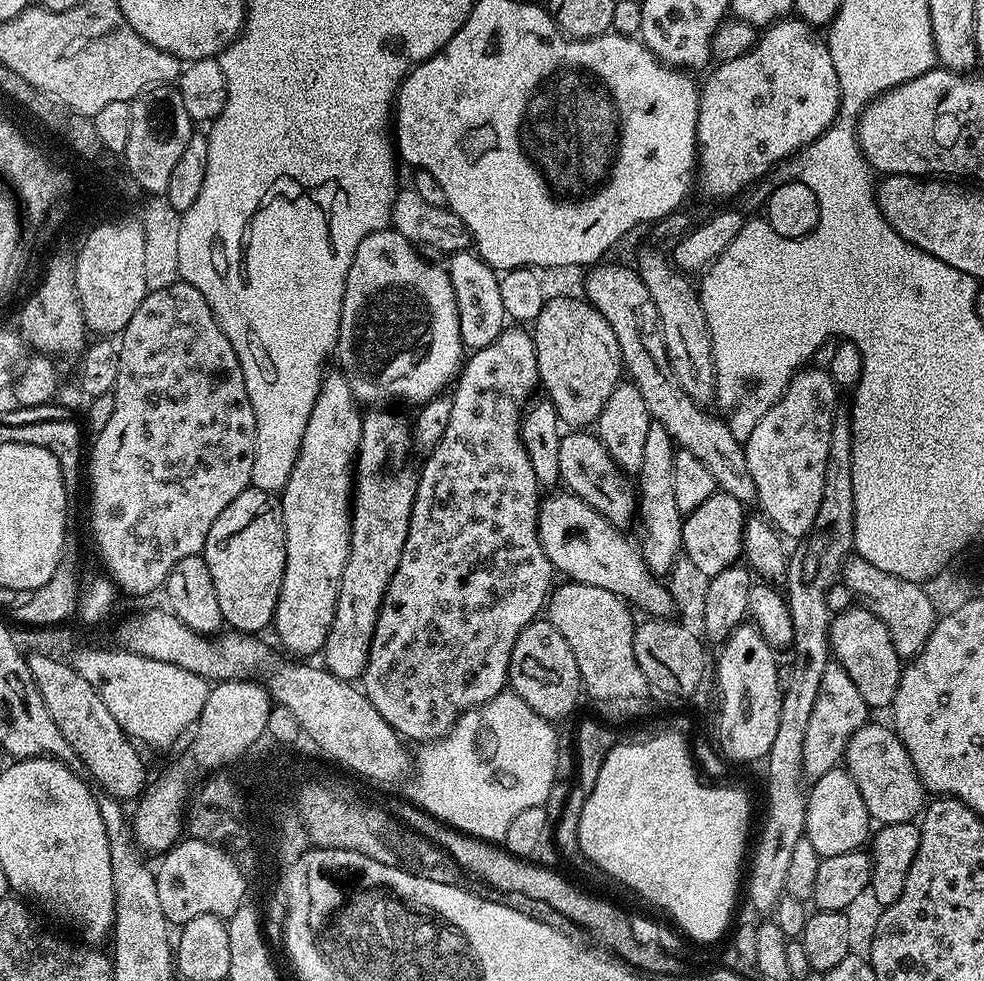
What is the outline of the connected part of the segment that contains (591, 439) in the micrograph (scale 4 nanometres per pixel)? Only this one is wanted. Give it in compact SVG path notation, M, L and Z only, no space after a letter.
M568 430L561 435L560 445L558 446L558 468L560 470L560 478L563 487L572 495L582 498L582 502L586 502L594 510L598 510L598 514L602 514L602 518L606 518L616 528L621 530L627 529L627 524L637 519L638 516L638 488L634 483L633 477L629 473L624 472L610 458L610 454L606 450L606 446L600 441L599 435L592 436L588 430Z

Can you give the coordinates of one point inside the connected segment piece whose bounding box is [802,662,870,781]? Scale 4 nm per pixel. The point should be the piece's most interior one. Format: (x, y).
(839, 711)

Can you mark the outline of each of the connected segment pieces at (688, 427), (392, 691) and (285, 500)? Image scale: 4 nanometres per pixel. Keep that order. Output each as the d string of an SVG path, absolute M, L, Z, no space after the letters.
M600 262L584 276L583 295L610 322L614 338L618 338L620 359L625 373L630 375L631 383L646 401L646 410L655 423L666 426L666 434L683 451L694 454L708 470L714 474L716 487L721 492L745 502L756 499L754 478L750 478L746 466L746 454L741 441L730 434L728 425L719 415L711 416L708 410L696 404L674 378L670 358L666 358L666 338L662 338L662 322L658 318L658 306L646 290L635 267L624 264Z
M512 326L500 332L498 338L490 346L475 349L461 367L452 392L450 420L442 438L435 445L427 460L418 472L416 481L416 497L410 514L410 526L406 534L406 546L402 546L402 558L398 562L398 570L388 583L386 594L382 598L382 606L378 614L378 622L374 626L374 638L368 647L368 661L362 677L364 697L371 702L374 710L386 718L386 722L405 741L420 740L431 742L445 736L454 727L456 721L479 704L490 702L498 693L505 691L508 684L508 667L510 654L514 650L514 642L518 634L528 623L537 619L545 611L546 601L554 587L554 569L550 558L542 550L538 522L540 521L540 501L542 499L537 475L530 463L525 444L521 440L521 422L523 412L539 385L537 374L537 356L534 350L531 333L520 326Z
M332 370L325 375L320 382L318 398L314 402L314 410L310 410L310 422L306 422L306 434L302 434L302 446L298 450L298 458L294 462L294 470L290 470L290 478L286 482L284 491L279 493L278 499L282 510L282 522L284 523L284 541L286 542L286 566L284 567L284 577L282 578L282 590L278 594L276 609L272 615L271 627L276 628L276 636L280 639L280 644L288 652L293 652L296 658L312 658L312 655L319 653L324 647L330 626L334 622L336 613L336 603L340 593L340 583L342 582L342 570L346 570L346 558L348 557L348 547L350 546L350 534L352 533L352 498L354 495L354 465L356 454L360 450L360 439L362 438L362 408L357 400L352 397L350 386L346 378L338 370Z

